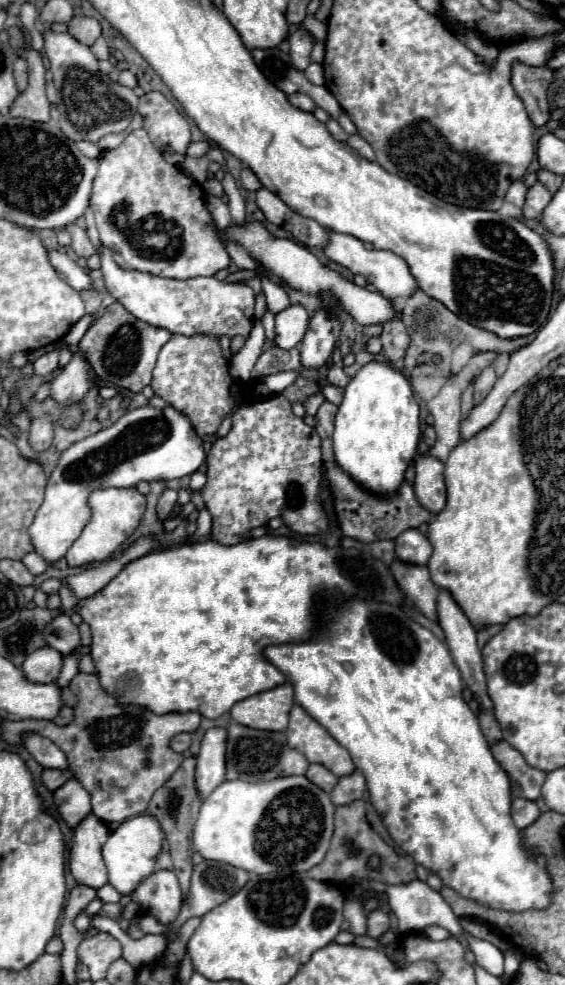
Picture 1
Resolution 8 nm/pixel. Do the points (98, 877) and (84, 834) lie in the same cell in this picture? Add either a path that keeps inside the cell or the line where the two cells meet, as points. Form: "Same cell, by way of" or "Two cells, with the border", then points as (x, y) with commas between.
Same cell, by way of (92, 872), (92, 847)

